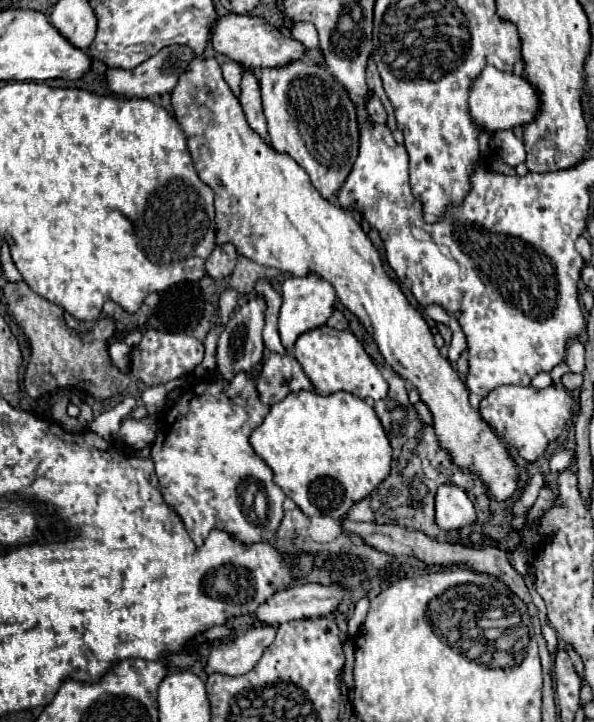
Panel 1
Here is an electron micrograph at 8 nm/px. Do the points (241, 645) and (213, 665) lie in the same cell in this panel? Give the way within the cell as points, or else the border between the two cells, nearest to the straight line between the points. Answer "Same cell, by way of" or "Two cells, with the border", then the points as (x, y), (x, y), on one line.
Same cell, by way of (245, 663)

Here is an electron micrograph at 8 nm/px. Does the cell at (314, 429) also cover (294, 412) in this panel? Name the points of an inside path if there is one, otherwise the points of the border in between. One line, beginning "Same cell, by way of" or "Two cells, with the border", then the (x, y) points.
Same cell, by way of (311, 425)

